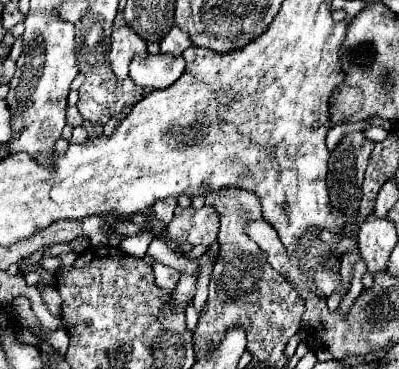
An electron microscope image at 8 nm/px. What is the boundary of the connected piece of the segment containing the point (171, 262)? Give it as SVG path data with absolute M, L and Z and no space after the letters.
M153 239L153 245L149 245L147 253L153 259L157 259L163 265L169 265L169 267L173 267L177 271L187 271L187 273L193 273L195 271L195 261L177 255L177 251L173 251L163 239Z

